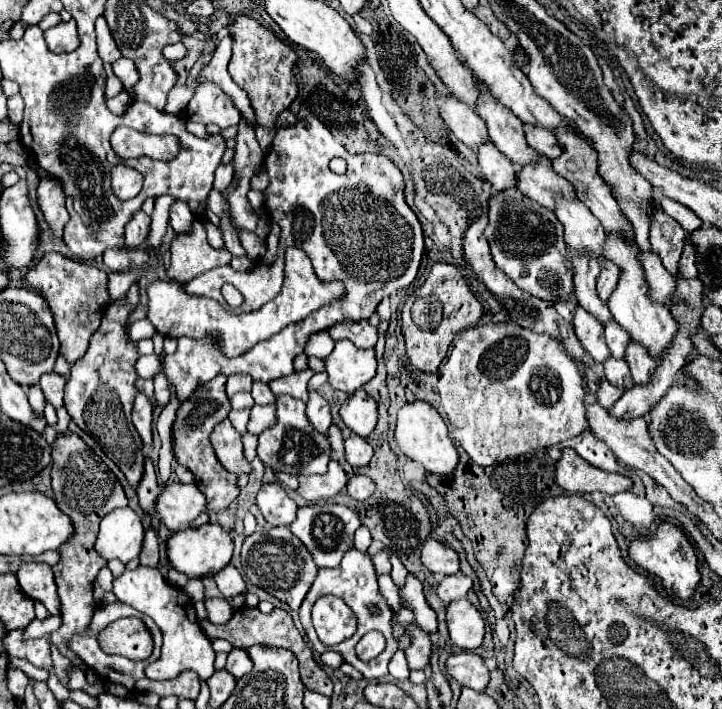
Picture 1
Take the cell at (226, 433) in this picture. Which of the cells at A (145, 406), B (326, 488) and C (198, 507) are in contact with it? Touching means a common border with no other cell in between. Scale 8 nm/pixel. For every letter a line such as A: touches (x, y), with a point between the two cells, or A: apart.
A: apart
B: apart
C: apart

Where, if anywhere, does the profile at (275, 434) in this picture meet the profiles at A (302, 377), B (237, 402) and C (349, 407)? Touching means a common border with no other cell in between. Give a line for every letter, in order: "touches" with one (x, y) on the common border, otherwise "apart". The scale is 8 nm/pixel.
A: touches (291, 396)
B: apart
C: apart

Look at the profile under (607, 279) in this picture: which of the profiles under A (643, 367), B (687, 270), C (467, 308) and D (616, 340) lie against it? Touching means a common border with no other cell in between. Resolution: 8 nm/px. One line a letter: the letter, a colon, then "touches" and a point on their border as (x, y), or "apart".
A: apart
B: apart
C: apart
D: apart

